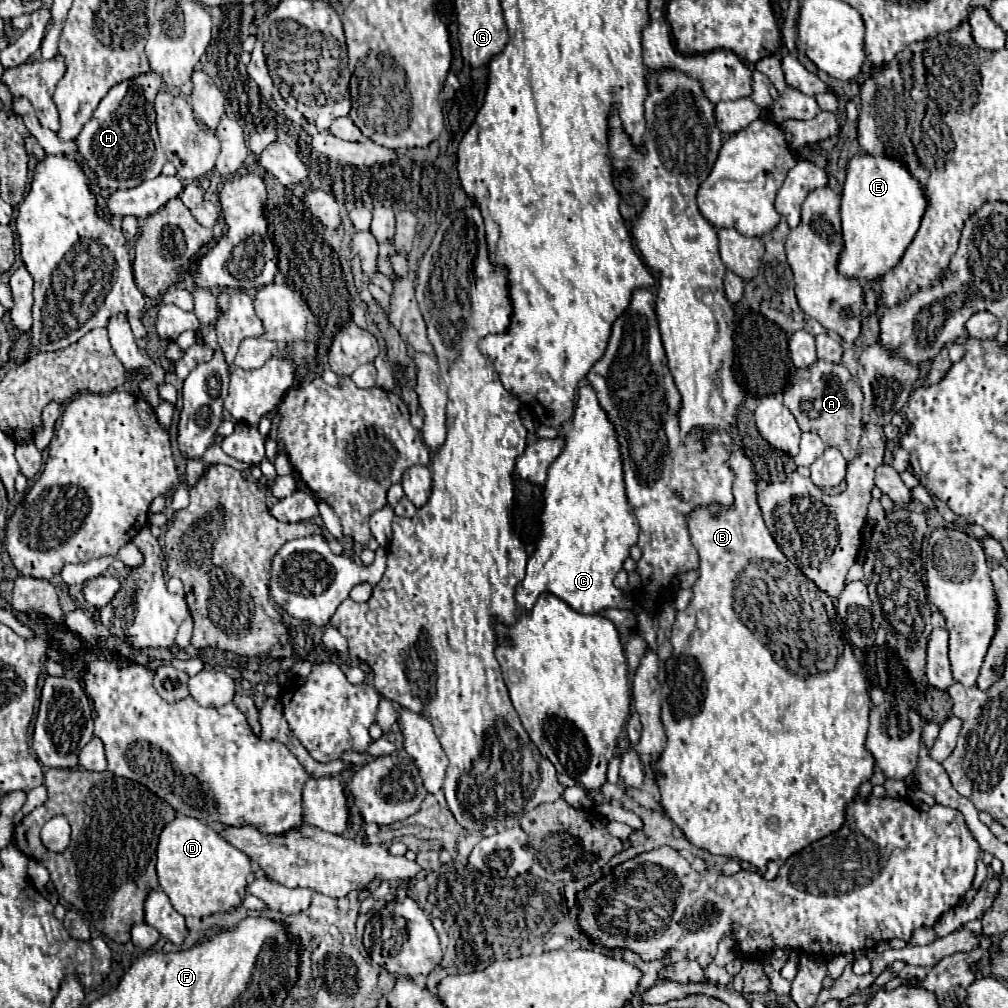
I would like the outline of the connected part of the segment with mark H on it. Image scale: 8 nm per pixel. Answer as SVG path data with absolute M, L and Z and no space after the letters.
M146 72L134 76L134 80L124 80L110 88L102 98L94 116L84 124L76 142L80 154L90 162L90 168L98 176L98 184L106 190L126 190L142 184L144 180L156 178L166 164L164 150L156 132L156 112L154 98L164 86L162 76L156 72Z

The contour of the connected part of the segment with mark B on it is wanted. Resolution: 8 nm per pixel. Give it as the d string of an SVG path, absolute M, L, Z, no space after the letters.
M738 448L728 458L728 468L734 472L734 504L724 508L712 502L704 508L696 508L688 514L688 530L694 548L698 550L698 580L692 586L692 600L686 610L676 614L672 624L672 656L666 660L666 680L662 686L662 726L668 736L666 748L660 752L658 760L652 764L656 774L656 784L660 788L660 804L668 818L684 832L684 836L696 846L716 856L738 858L750 862L760 874L766 872L770 860L784 862L792 854L810 846L812 842L836 832L844 826L844 810L856 798L858 786L872 778L874 758L864 748L864 740L869 729L869 712L872 702L869 697L869 684L863 674L860 662L854 658L850 642L842 634L842 626L836 618L832 598L824 594L810 578L806 578L778 548L772 534L768 532L762 510L758 506L758 476L750 456Z

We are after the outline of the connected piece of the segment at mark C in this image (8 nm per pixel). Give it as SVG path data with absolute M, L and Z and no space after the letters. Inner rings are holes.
M590 384L580 386L576 410L572 418L572 428L566 434L566 444L560 452L560 456L552 462L548 470L546 490L544 490L544 512L542 512L542 540L536 546L536 552L528 558L526 576L516 588L516 602L524 612L530 612L534 606L534 600L550 592L570 604L576 612L600 612L608 608L618 610L634 610L640 614L640 634L648 642L650 648L656 648L656 632L658 632L658 616L646 612L644 608L634 606L632 600L624 598L624 592L614 588L612 580L622 570L624 560L628 558L630 548L638 542L638 520L634 516L632 506L626 498L626 486L624 486L624 470L622 470L622 454L620 444L616 436L616 428L610 422L608 414L600 406L596 398L596 390Z

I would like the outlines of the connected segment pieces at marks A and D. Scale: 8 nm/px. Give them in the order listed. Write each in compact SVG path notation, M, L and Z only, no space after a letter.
M816 360L808 368L796 368L790 374L788 384L784 388L784 406L794 414L802 432L816 432L828 446L838 448L846 460L852 460L856 456L858 440L862 434L862 390L842 364L830 364L824 360Z
M176 816L168 822L160 832L156 856L160 886L184 918L202 918L216 912L228 912L240 906L246 896L250 858L200 820Z

